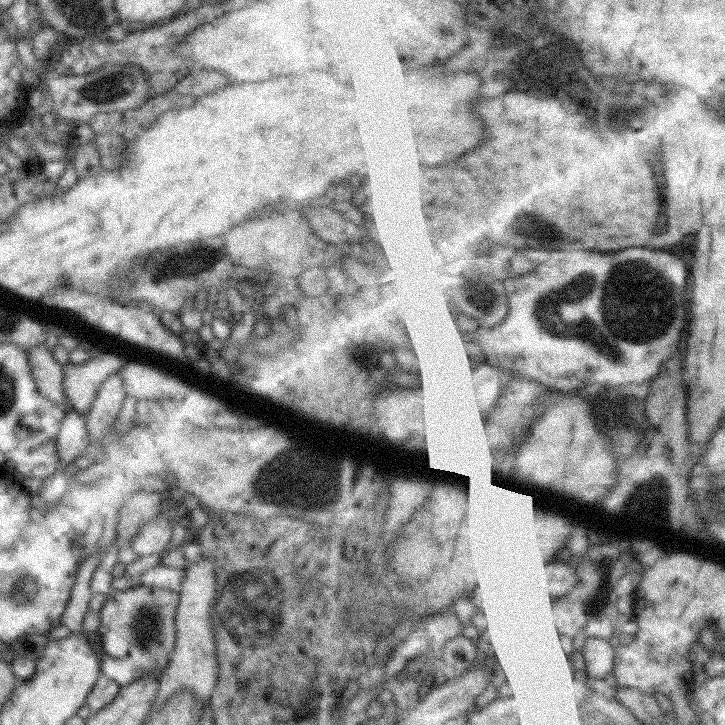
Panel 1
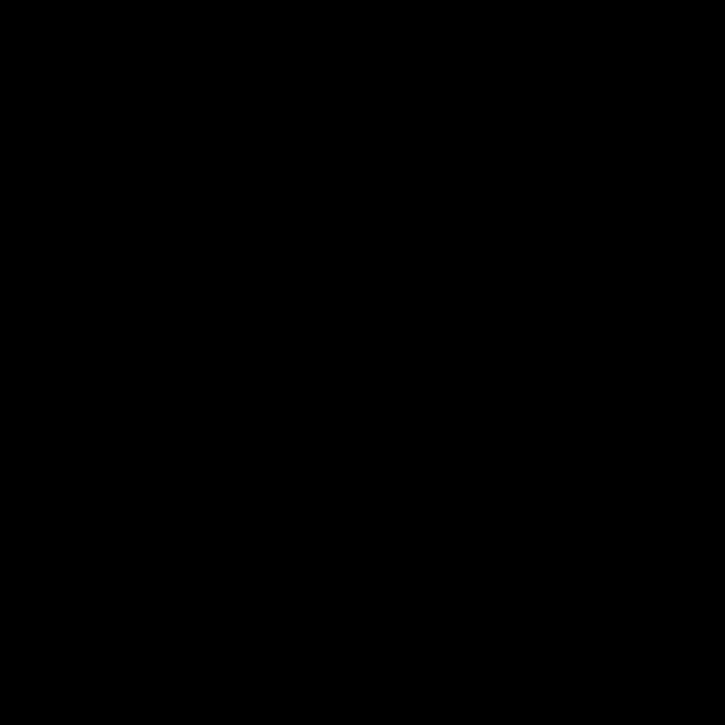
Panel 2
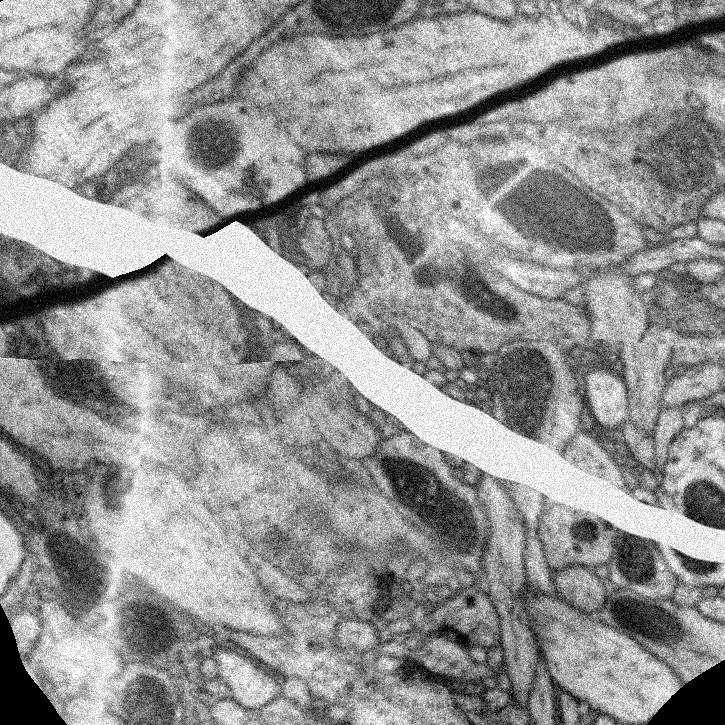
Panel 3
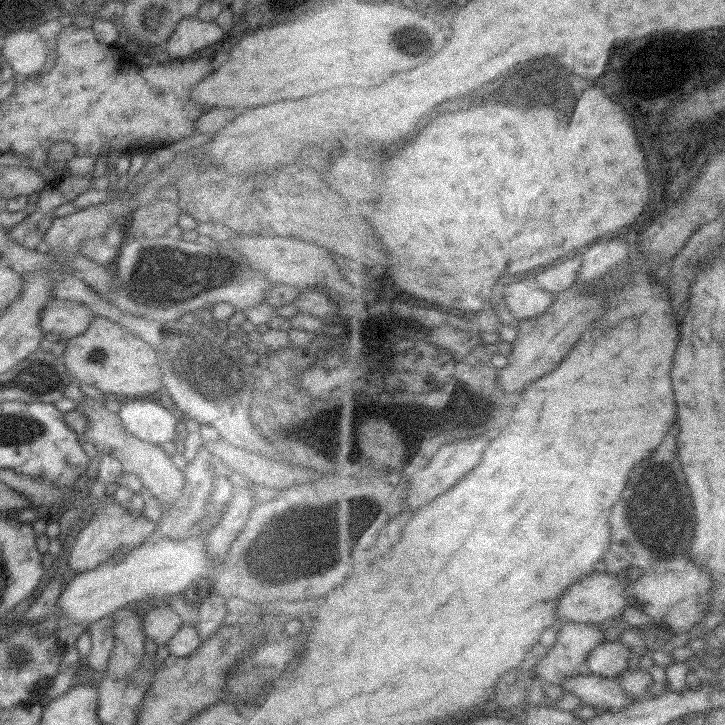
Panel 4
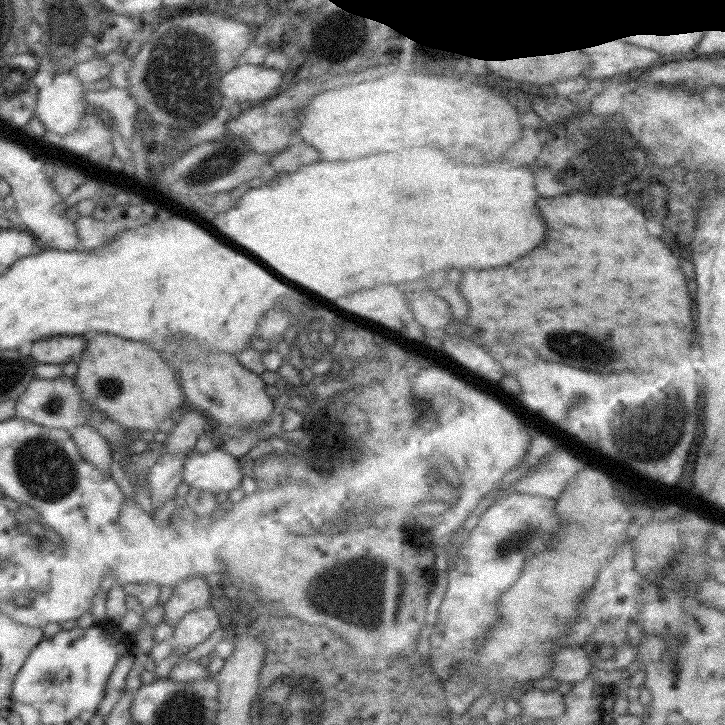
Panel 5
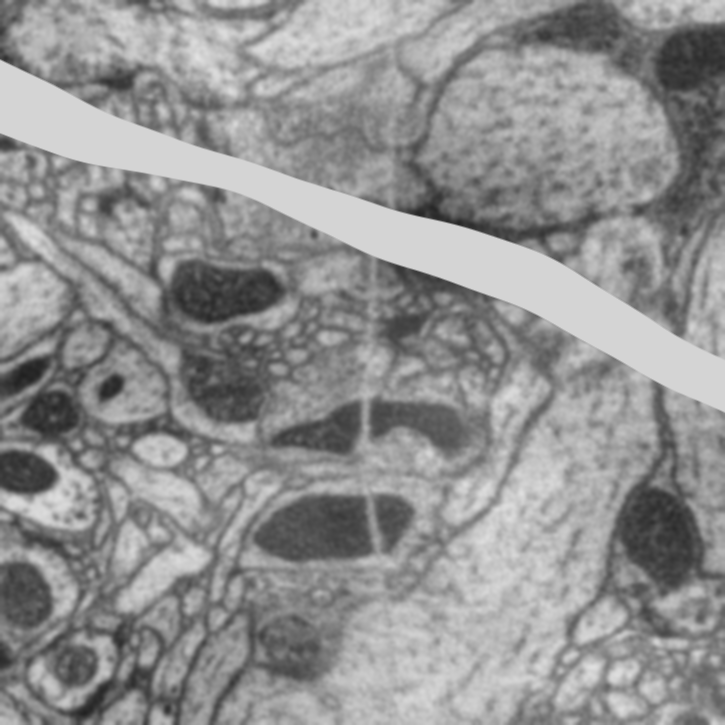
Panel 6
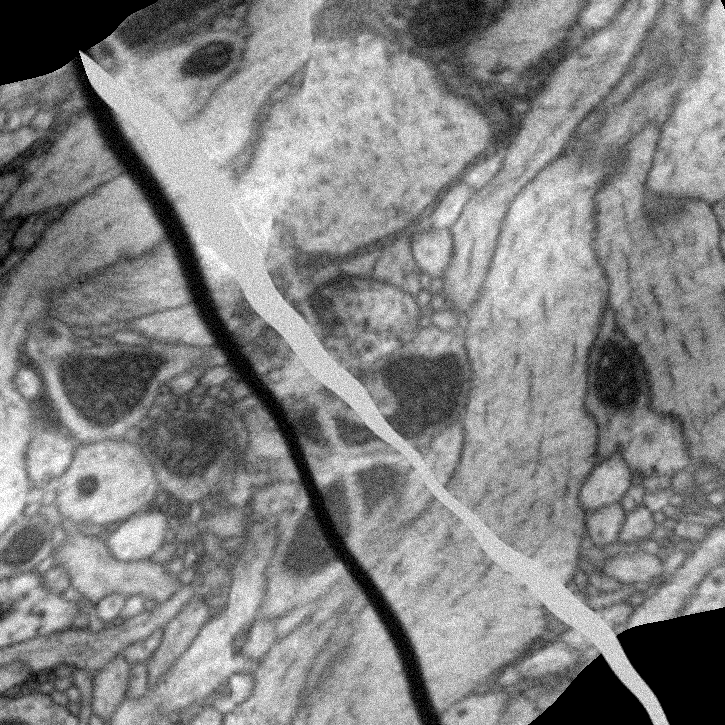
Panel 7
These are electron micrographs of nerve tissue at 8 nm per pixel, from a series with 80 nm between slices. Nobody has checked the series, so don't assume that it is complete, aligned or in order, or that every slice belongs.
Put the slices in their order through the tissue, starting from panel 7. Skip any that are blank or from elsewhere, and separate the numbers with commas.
7, 4, 6, 3, 1, 5

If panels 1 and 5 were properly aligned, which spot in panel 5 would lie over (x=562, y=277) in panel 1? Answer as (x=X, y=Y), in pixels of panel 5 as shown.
(x=555, y=399)

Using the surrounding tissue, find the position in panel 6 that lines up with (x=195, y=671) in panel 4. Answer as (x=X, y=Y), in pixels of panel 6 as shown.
(x=231, y=636)

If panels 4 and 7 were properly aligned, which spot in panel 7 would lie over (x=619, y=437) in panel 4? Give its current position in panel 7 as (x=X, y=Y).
(x=565, y=334)

